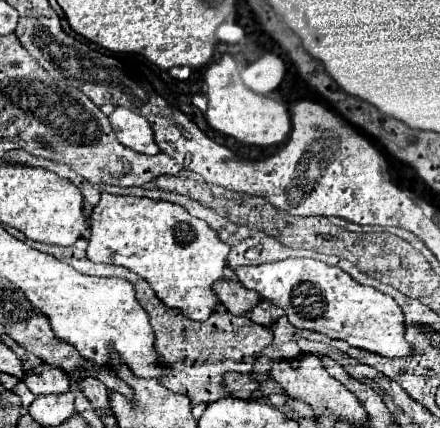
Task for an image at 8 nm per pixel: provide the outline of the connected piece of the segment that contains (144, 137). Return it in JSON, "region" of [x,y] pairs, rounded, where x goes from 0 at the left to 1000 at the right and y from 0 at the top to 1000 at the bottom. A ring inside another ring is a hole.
{"region":[[[264,252],[245,271],[245,280],[250,280],[255,304],[273,336],[286,336],[291,346],[323,355],[323,360],[359,360],[364,355],[350,332],[341,290],[309,262],[300,262],[291,252]]]}

